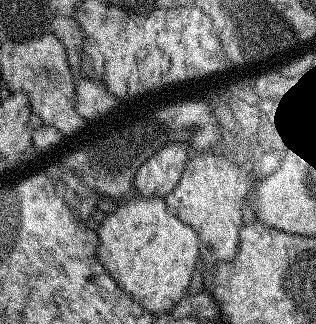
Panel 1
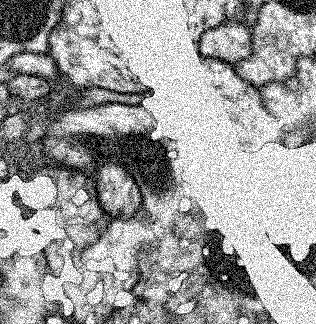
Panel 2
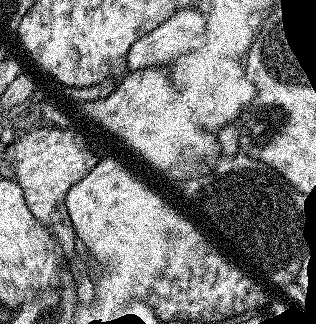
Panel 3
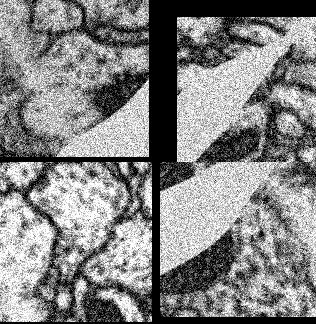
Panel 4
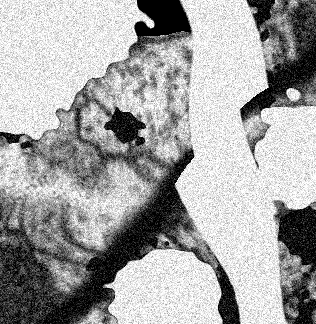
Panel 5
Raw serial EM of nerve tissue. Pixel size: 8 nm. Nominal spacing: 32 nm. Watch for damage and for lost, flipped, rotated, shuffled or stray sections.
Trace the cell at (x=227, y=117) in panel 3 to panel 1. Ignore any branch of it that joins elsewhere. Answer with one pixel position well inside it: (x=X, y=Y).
(x=11, y=134)

